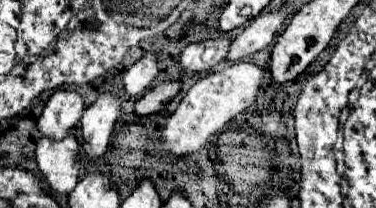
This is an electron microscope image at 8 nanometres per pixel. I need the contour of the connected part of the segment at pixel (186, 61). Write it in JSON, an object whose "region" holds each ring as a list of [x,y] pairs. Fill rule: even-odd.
{"region":[[[216,37],[216,39],[206,39],[198,43],[190,43],[188,47],[182,49],[178,63],[186,71],[208,71],[216,67],[226,55],[232,39],[230,37]]]}

